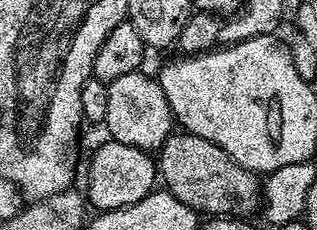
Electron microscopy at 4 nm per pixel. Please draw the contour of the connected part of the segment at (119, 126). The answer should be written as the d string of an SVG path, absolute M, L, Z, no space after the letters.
M135 70L126 76L118 76L118 80L108 83L106 116L103 125L108 126L107 137L111 141L130 144L130 148L156 152L168 139L168 135L173 133L174 119L159 81L153 75L151 78L144 73Z

